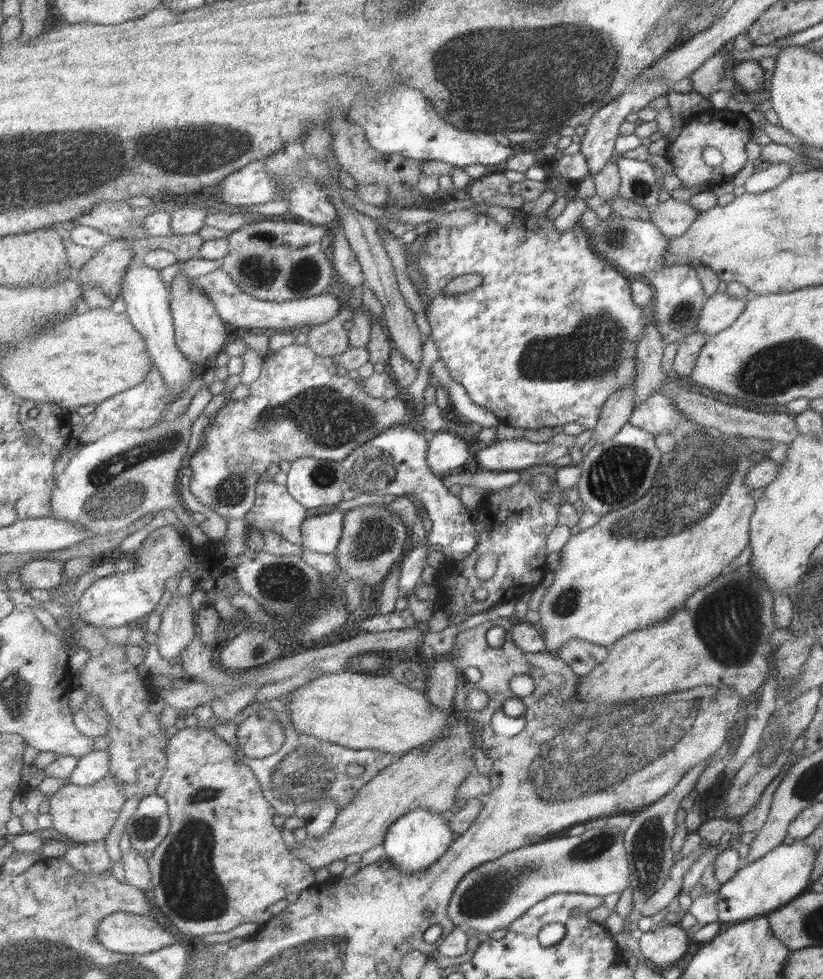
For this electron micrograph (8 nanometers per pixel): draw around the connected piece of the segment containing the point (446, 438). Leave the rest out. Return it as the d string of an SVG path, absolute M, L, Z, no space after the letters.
M459 430L439 431L429 445L428 465L442 477L458 472L469 462L469 446L470 440Z

